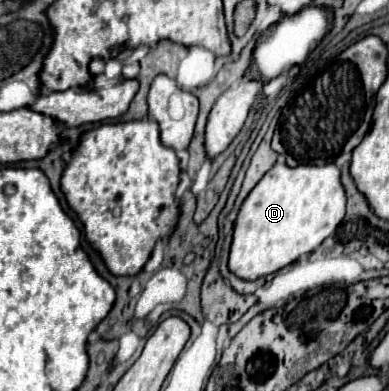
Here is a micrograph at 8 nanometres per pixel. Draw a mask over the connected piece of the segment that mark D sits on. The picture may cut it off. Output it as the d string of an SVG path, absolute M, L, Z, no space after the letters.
M274 164L242 202L242 208L234 222L228 270L232 270L242 280L256 280L260 276L274 274L280 268L298 260L300 256L314 252L316 246L320 246L338 228L338 224L344 218L344 212L346 196L340 184L340 170L334 164L326 166L304 164L296 168L290 168L286 164Z

